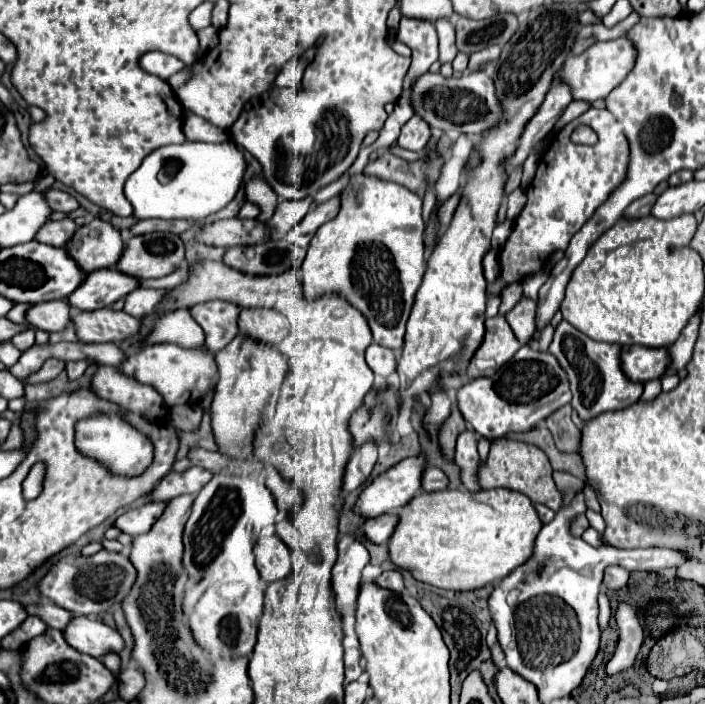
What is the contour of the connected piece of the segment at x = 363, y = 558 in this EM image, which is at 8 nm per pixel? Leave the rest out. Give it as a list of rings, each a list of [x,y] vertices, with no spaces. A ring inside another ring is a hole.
[[[345,533],[339,539],[339,557],[333,567],[333,591],[335,591],[335,609],[343,617],[353,613],[357,591],[361,583],[361,569],[369,563],[369,551],[361,539],[353,533]]]

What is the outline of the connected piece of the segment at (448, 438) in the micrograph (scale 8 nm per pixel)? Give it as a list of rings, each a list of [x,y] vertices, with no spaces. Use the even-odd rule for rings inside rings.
[[[457,407],[451,409],[451,415],[447,417],[447,421],[441,425],[439,429],[439,443],[441,443],[441,449],[443,453],[451,459],[453,453],[455,453],[455,439],[457,435],[465,431],[465,419],[461,415],[461,411]]]

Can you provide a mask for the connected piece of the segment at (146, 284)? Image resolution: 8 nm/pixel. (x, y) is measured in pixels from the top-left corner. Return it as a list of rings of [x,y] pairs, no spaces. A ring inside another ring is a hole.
[[[182,266],[165,277],[158,279],[142,280],[140,281],[140,285],[143,288],[171,289],[185,282],[188,279],[188,275],[188,266]]]

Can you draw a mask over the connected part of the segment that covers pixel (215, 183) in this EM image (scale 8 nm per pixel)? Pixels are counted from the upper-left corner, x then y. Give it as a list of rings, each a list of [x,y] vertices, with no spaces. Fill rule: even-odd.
[[[227,139],[223,143],[203,143],[203,141],[185,141],[181,145],[165,145],[147,155],[137,171],[129,175],[125,183],[125,197],[131,201],[137,219],[205,219],[221,211],[241,189],[243,177],[247,171],[247,161],[243,151],[235,141]],[[159,173],[169,173],[169,183],[159,183]]]

